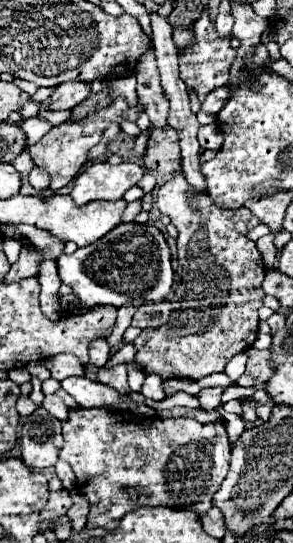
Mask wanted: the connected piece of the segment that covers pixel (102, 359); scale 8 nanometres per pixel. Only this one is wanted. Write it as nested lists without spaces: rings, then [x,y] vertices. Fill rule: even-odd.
[[[94,339],[94,343],[90,343],[90,365],[94,367],[104,367],[110,359],[110,347],[104,339]]]

